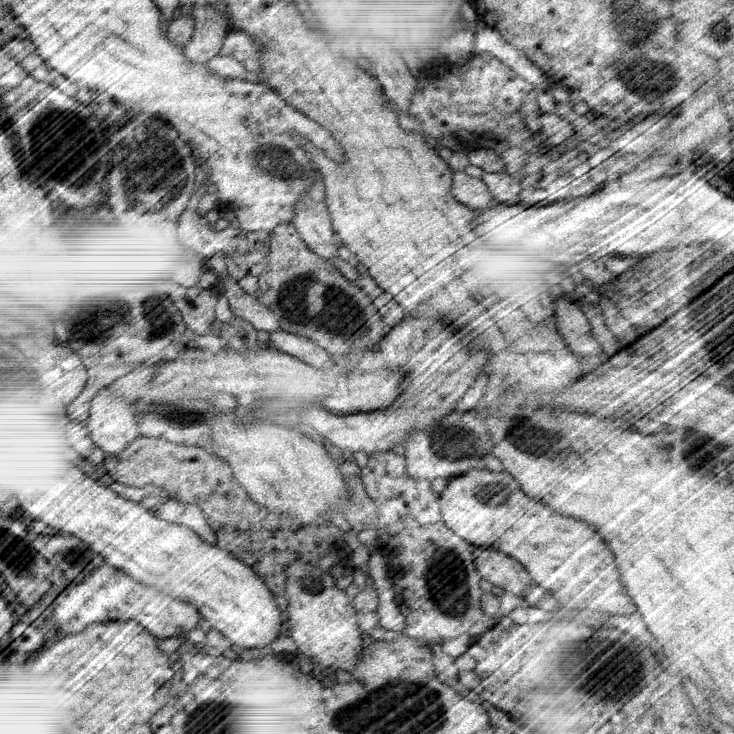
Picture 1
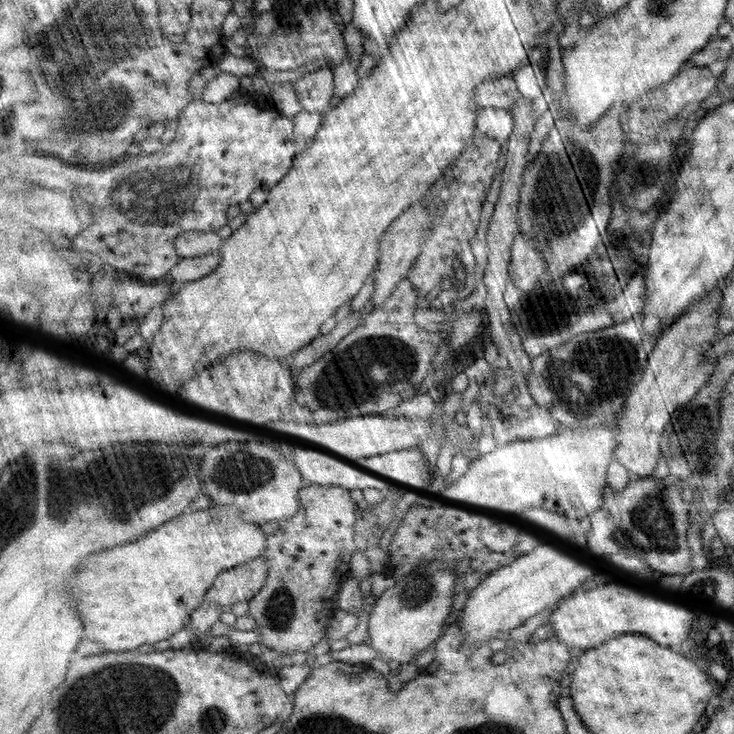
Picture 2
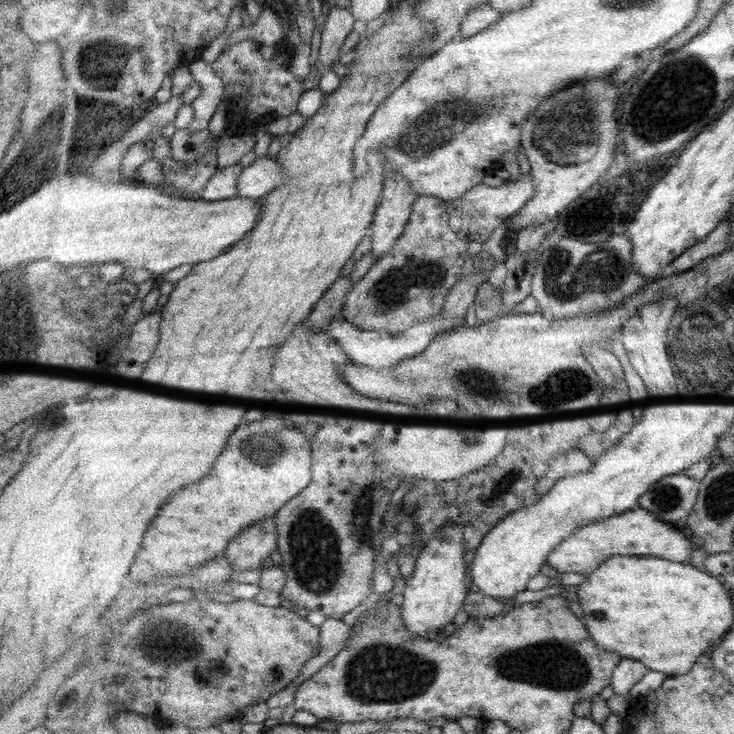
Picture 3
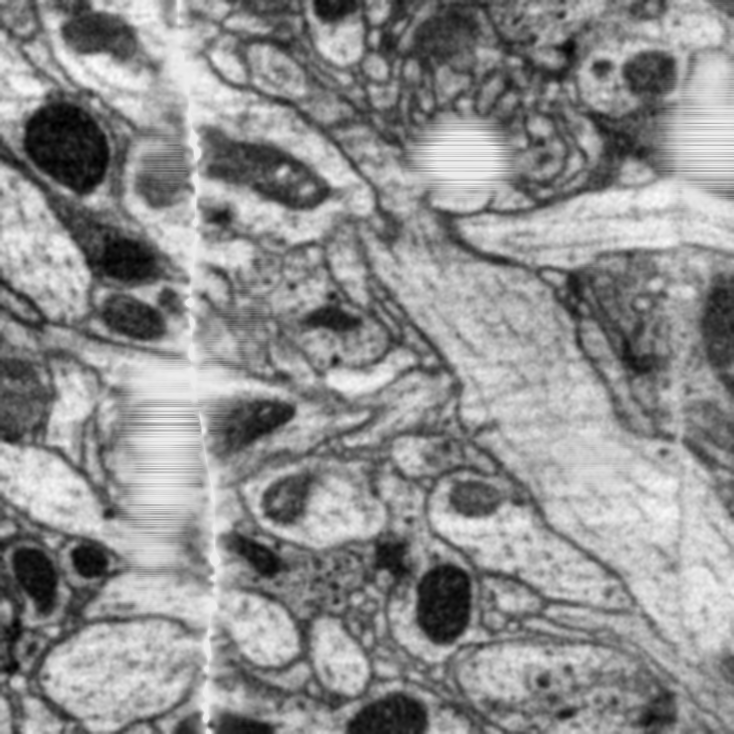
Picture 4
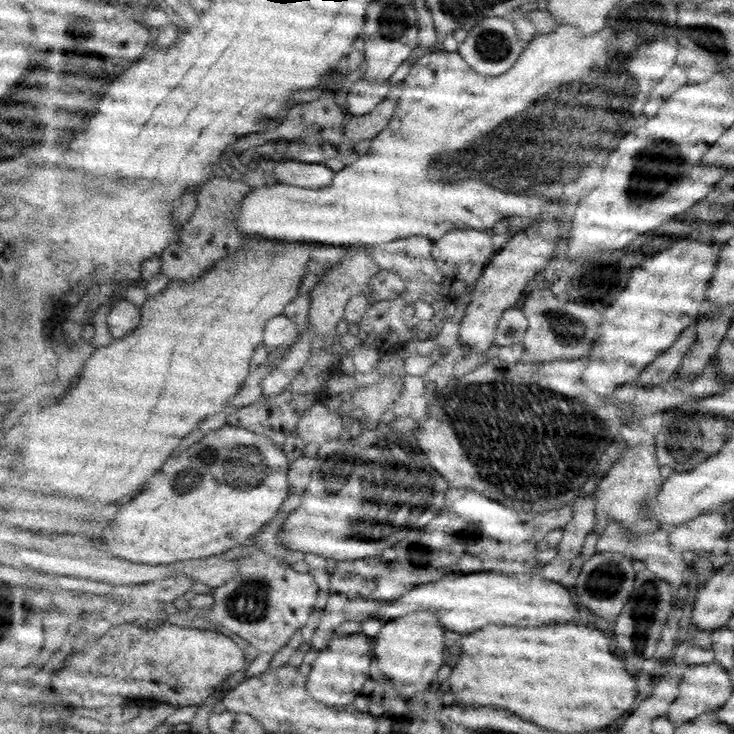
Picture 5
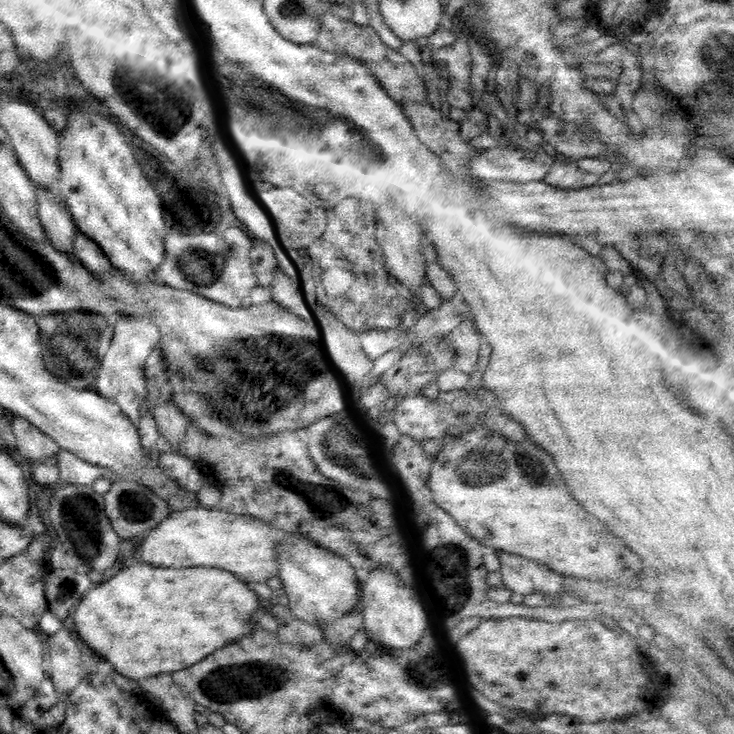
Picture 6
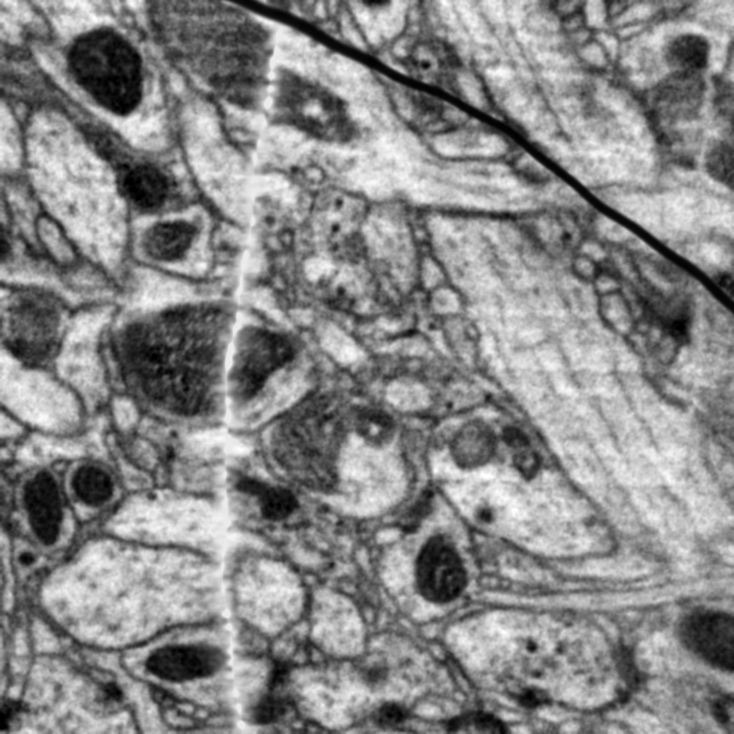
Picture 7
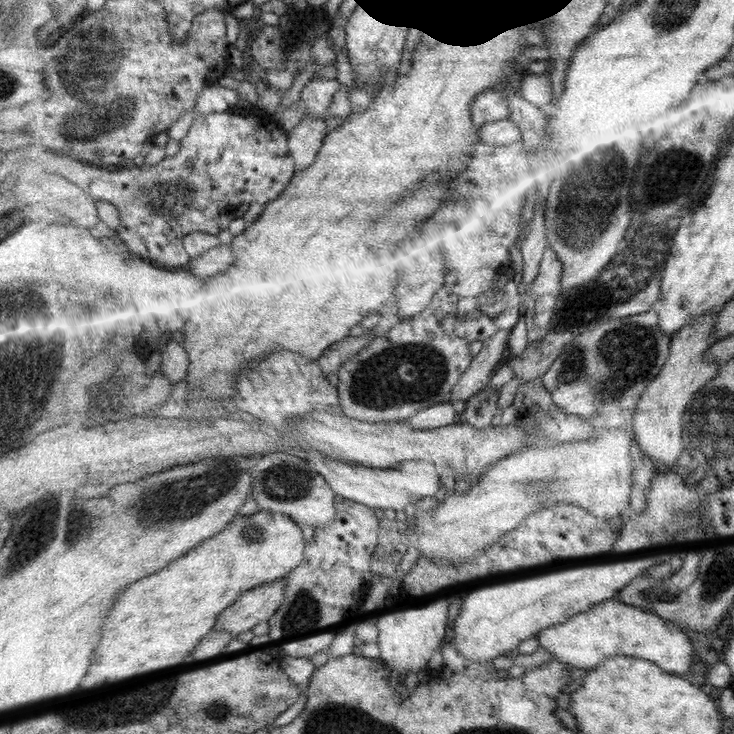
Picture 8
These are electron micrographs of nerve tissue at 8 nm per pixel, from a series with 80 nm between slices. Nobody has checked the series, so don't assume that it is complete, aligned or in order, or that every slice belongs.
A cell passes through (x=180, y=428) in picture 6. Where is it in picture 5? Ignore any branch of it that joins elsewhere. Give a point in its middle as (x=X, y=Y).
(x=585, y=509)

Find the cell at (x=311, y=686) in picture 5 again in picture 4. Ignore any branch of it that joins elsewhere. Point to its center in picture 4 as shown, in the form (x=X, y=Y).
(x=338, y=662)

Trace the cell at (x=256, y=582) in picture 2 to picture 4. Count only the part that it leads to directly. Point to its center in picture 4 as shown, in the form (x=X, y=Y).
(x=511, y=597)

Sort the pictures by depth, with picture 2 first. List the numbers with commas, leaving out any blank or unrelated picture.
2, 8, 1, 3, 4, 6, 7, 5

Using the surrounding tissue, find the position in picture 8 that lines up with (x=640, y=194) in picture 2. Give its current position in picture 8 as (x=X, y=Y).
(x=669, y=189)

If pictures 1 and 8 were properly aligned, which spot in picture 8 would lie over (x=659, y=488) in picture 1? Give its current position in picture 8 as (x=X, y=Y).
(x=74, y=559)

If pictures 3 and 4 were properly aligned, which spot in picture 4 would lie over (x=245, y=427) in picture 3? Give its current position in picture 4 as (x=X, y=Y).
(x=498, y=480)

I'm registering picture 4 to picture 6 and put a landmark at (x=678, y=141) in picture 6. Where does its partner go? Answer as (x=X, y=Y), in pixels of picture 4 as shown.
(x=614, y=161)

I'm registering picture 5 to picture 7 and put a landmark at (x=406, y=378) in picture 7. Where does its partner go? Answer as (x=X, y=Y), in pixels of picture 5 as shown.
(x=316, y=413)

